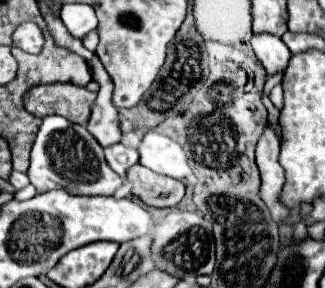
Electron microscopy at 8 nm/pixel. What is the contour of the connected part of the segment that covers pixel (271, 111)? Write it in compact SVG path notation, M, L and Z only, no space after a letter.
M262 94L262 102L265 105L268 112L268 121L273 124L275 131L279 134L280 138L282 137L281 127L277 122L279 119L280 111L275 108L275 106L270 101L269 96Z

